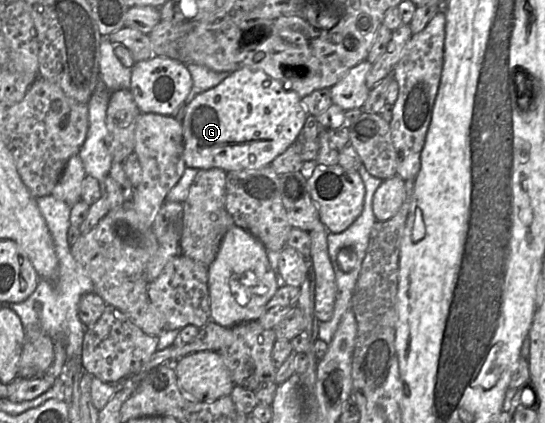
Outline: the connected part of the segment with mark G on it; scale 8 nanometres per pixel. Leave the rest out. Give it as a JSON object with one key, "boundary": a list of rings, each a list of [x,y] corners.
{"boundary":[[[241,68],[231,72],[217,86],[187,101],[185,116],[181,122],[185,165],[198,170],[220,168],[225,172],[270,166],[278,155],[295,142],[308,115],[299,95],[264,71]]]}

